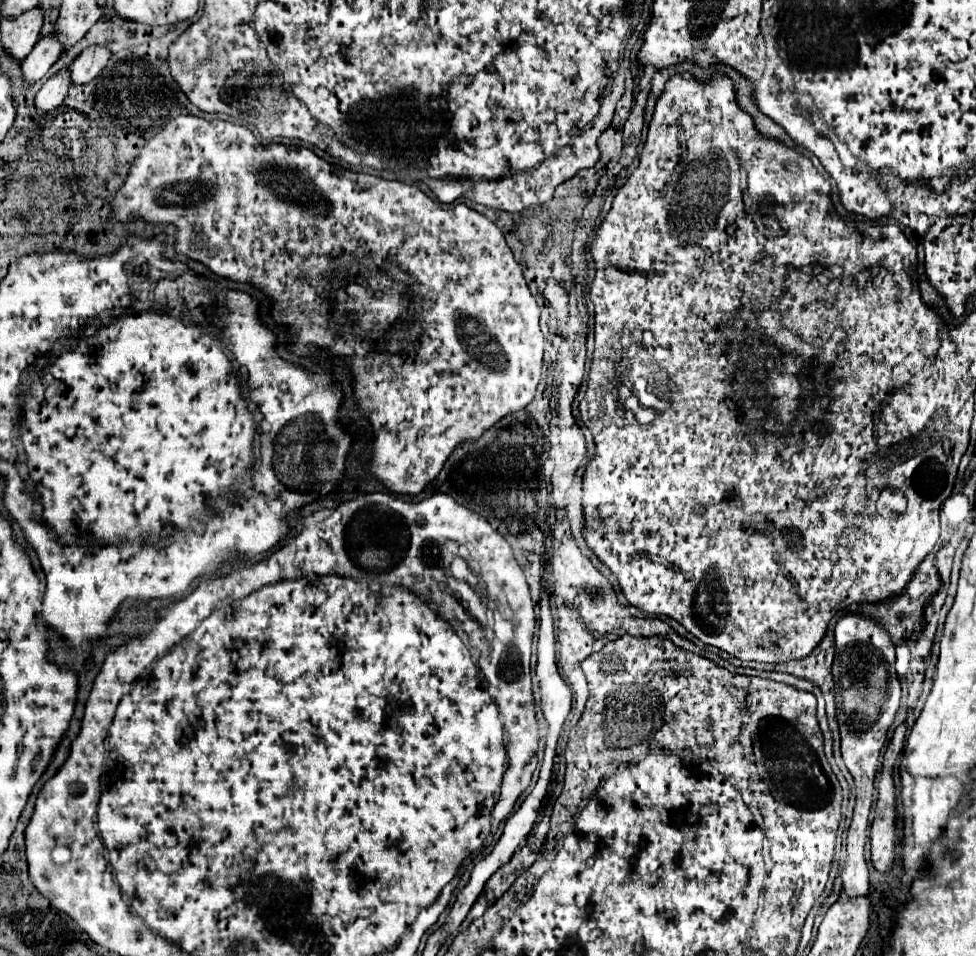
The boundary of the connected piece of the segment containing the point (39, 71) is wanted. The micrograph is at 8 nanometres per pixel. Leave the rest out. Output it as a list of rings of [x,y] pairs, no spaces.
[[[56,32],[42,36],[32,48],[32,52],[26,56],[26,60],[22,62],[22,72],[26,82],[32,84],[40,80],[50,70],[50,66],[60,58],[62,52],[64,52],[64,44],[58,40]]]

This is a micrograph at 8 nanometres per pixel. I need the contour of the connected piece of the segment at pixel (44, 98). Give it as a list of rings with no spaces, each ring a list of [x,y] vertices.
[[[62,68],[54,76],[50,76],[48,82],[44,82],[44,86],[38,90],[36,100],[34,100],[38,112],[50,112],[58,104],[62,104],[62,100],[64,100],[70,86],[72,86],[70,68]]]

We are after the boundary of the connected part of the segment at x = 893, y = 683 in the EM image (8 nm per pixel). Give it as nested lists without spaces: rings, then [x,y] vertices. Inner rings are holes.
[[[846,612],[834,628],[834,640],[836,648],[842,648],[842,652],[836,652],[834,664],[832,664],[832,676],[836,682],[836,716],[840,724],[840,736],[842,736],[842,758],[848,768],[848,772],[854,776],[854,784],[858,790],[854,818],[848,830],[848,858],[842,868],[842,882],[844,892],[848,898],[864,896],[868,894],[868,864],[864,858],[864,846],[866,846],[866,832],[868,832],[868,816],[874,796],[874,778],[878,770],[880,750],[886,742],[886,732],[894,722],[898,704],[900,704],[900,680],[894,670],[894,644],[890,640],[888,630],[884,624],[856,612]],[[838,672],[870,672],[866,674],[868,680],[872,680],[874,686],[842,686],[844,678],[838,676]]]

